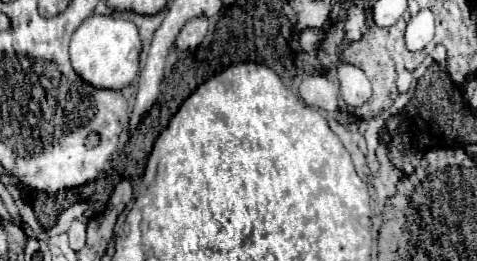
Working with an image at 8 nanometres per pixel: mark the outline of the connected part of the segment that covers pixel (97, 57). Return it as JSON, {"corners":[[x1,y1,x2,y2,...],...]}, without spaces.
{"corners":[[91,16,71,36,69,44,73,70,95,88,121,90,129,86,139,72,141,40,137,26,119,16]]}

